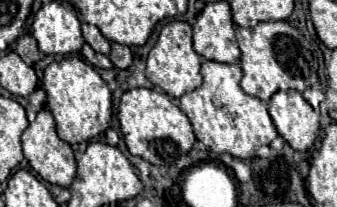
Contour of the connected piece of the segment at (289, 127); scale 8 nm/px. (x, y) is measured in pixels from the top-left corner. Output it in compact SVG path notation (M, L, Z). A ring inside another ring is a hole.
M278 91L272 95L268 113L292 149L306 151L312 147L320 129L320 117L298 91Z

